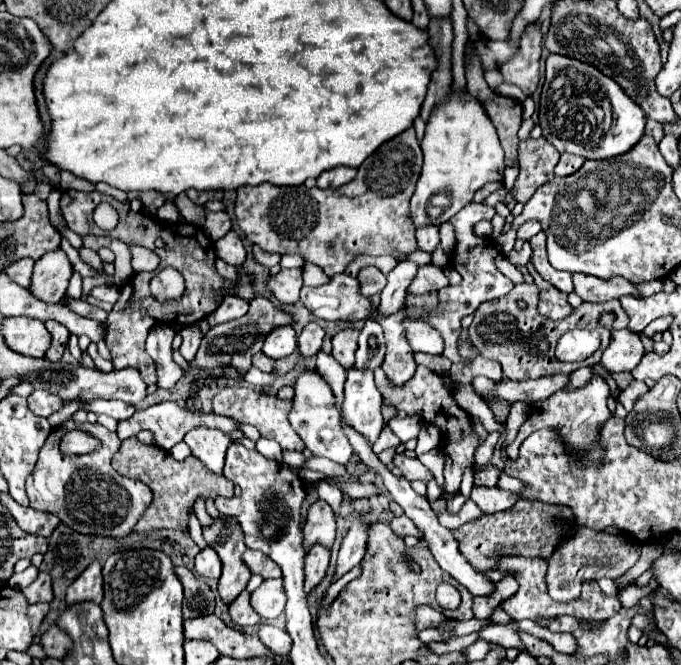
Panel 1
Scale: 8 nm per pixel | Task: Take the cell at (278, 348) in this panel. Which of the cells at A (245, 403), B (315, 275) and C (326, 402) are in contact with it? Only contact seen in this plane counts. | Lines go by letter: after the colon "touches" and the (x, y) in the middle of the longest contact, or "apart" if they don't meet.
A: apart
B: apart
C: apart

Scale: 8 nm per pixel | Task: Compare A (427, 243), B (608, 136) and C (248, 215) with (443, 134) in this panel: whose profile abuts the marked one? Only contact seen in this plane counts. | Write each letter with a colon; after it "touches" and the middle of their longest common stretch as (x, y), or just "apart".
A: touches (428, 225)
B: apart
C: touches (415, 186)

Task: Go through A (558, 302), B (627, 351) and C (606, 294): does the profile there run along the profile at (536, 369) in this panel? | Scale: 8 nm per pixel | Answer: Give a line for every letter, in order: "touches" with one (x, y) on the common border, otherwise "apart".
A: touches (544, 315)
B: touches (609, 340)
C: touches (601, 301)

